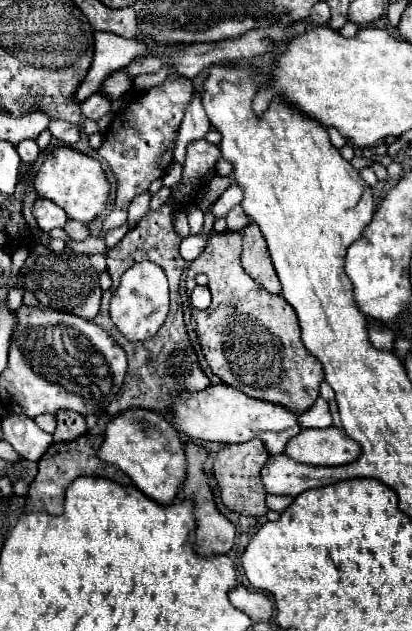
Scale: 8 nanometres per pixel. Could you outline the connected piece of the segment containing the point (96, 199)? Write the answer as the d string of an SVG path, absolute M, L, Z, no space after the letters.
M56 147L46 155L34 179L34 187L40 197L54 201L66 211L70 219L80 223L90 223L94 217L98 217L106 209L110 197L110 183L102 171L102 165L96 159L78 153L70 147Z

